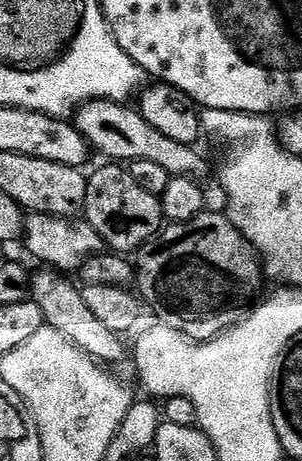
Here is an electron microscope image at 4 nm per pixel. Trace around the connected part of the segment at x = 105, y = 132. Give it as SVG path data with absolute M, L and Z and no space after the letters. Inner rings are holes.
M88 101L80 106L74 114L76 130L87 139L89 146L96 149L112 163L127 163L134 159L146 159L149 163L158 163L172 178L190 177L204 179L208 165L199 153L199 148L186 143L174 143L166 139L162 131L150 127L147 119L141 115L139 108L119 101Z

